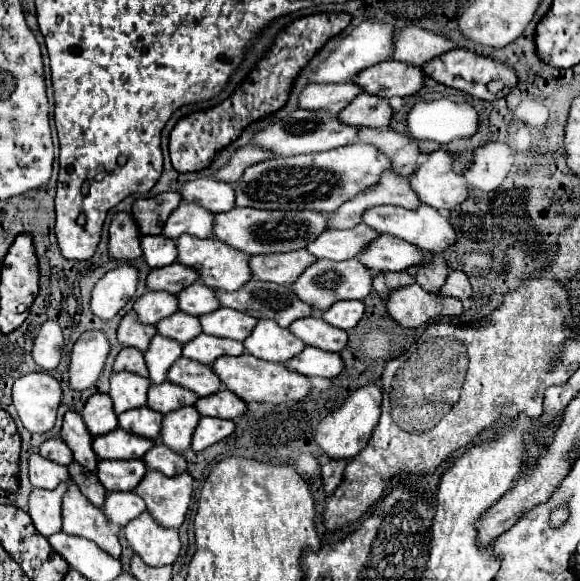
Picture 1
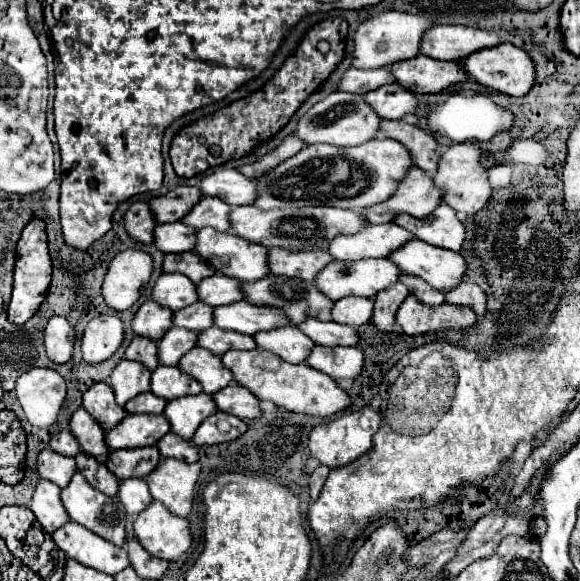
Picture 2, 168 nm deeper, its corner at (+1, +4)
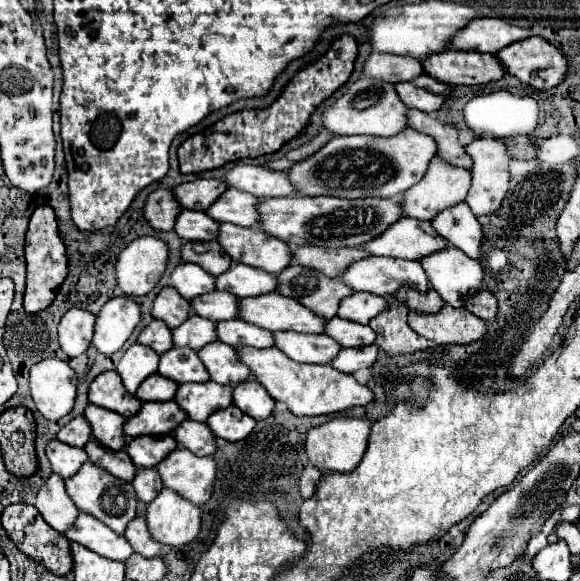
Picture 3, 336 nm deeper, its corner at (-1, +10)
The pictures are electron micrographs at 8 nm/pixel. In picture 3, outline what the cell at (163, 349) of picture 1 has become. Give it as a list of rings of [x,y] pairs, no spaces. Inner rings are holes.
[[[191,314],[177,330],[173,330],[173,346],[175,348],[191,348],[199,350],[209,342],[215,342],[215,324],[211,320],[205,320],[197,314]]]

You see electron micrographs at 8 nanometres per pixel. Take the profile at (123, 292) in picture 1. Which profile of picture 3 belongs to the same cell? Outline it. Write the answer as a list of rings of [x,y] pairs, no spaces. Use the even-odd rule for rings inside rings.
[[[141,236],[121,250],[115,276],[125,296],[145,296],[159,282],[167,264],[167,244],[153,236]]]

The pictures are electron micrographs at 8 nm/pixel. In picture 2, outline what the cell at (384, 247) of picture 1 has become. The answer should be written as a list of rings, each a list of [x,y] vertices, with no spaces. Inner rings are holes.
[[[411,240],[389,256],[403,272],[429,282],[435,290],[447,294],[467,272],[467,264],[459,252],[435,248],[421,240]]]

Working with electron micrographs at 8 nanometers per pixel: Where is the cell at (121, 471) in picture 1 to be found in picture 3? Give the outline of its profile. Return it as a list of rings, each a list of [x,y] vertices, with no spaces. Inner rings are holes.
[[[171,434],[139,436],[125,446],[125,452],[129,454],[129,458],[137,468],[153,468],[175,448],[177,448],[177,442],[173,440]]]

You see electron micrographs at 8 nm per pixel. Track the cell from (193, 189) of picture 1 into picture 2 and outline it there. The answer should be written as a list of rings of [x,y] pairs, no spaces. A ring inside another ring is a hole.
[[[217,168],[213,174],[203,178],[201,192],[205,196],[217,196],[229,206],[253,204],[257,198],[255,180],[243,176],[235,168]]]

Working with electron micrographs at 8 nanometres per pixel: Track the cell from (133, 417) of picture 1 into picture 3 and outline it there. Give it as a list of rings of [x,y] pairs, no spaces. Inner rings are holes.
[[[149,376],[145,382],[137,388],[135,398],[141,402],[165,402],[173,400],[173,392],[177,390],[177,384],[169,384],[169,380],[161,380],[161,376]]]

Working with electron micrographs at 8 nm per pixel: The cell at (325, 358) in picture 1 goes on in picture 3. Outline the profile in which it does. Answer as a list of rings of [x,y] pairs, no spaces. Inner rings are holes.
[[[369,344],[361,348],[341,348],[339,354],[333,358],[333,362],[329,364],[339,372],[353,374],[361,368],[369,368],[377,358],[377,350],[379,350],[377,344]]]

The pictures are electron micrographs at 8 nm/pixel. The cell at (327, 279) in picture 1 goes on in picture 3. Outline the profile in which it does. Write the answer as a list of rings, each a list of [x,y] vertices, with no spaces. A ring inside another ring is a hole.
[[[369,256],[349,264],[337,278],[353,290],[371,292],[377,296],[391,296],[403,284],[421,292],[427,292],[429,288],[429,280],[421,264],[401,258]]]

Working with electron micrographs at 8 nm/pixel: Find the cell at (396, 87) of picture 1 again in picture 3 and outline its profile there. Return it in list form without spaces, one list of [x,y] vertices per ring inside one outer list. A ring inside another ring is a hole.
[[[443,50],[421,60],[427,76],[449,86],[487,84],[503,78],[505,70],[493,54]]]

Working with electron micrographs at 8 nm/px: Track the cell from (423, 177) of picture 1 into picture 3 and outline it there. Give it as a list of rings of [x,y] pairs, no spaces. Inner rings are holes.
[[[477,138],[473,140],[471,144],[465,146],[467,148],[467,154],[473,158],[473,166],[471,166],[471,176],[473,176],[473,182],[471,182],[471,190],[467,194],[467,204],[471,208],[473,214],[477,216],[487,216],[491,212],[495,212],[507,190],[509,190],[509,172],[507,172],[507,164],[509,164],[509,154],[505,150],[505,144],[497,138]]]

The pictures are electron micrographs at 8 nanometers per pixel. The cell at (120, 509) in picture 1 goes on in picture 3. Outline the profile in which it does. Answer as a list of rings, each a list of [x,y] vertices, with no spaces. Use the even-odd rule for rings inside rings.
[[[141,468],[137,470],[135,478],[133,478],[133,488],[135,488],[135,494],[137,494],[137,500],[149,504],[163,488],[161,484],[161,478],[157,476],[157,470],[155,468]]]

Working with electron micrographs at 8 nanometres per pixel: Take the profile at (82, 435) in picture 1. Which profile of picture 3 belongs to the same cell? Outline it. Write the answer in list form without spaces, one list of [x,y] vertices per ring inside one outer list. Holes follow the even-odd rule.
[[[89,404],[83,412],[83,416],[89,420],[93,438],[103,444],[109,450],[123,450],[125,448],[125,436],[121,432],[121,424],[125,422],[123,416],[117,412],[111,412],[101,406]]]

